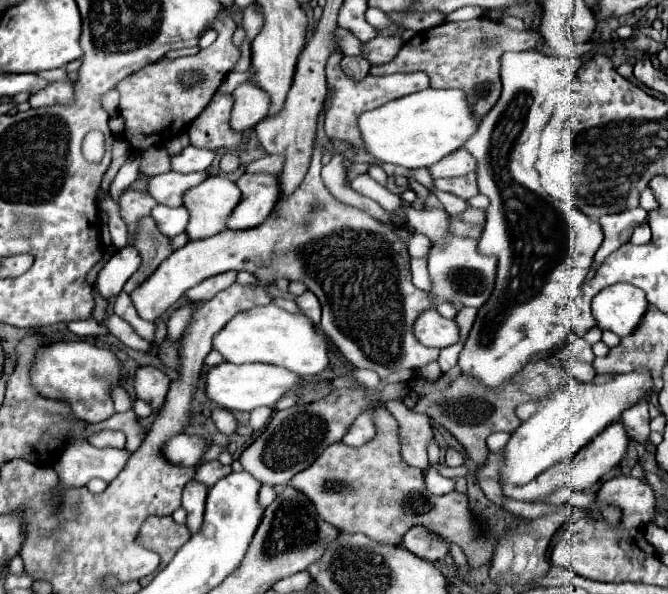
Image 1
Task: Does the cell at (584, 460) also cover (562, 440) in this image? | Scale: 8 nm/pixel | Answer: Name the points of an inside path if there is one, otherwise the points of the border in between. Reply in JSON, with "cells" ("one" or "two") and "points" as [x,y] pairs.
{"cells":"two","points":[[551,467],[557,463],[564,462],[565,459],[572,459],[573,455],[577,454],[577,451],[582,450],[584,446],[587,446],[598,435]]}

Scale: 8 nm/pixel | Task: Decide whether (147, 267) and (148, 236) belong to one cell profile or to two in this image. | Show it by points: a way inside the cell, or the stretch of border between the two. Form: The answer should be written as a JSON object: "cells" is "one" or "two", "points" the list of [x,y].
{"cells":"one","points":[[147,252]]}

